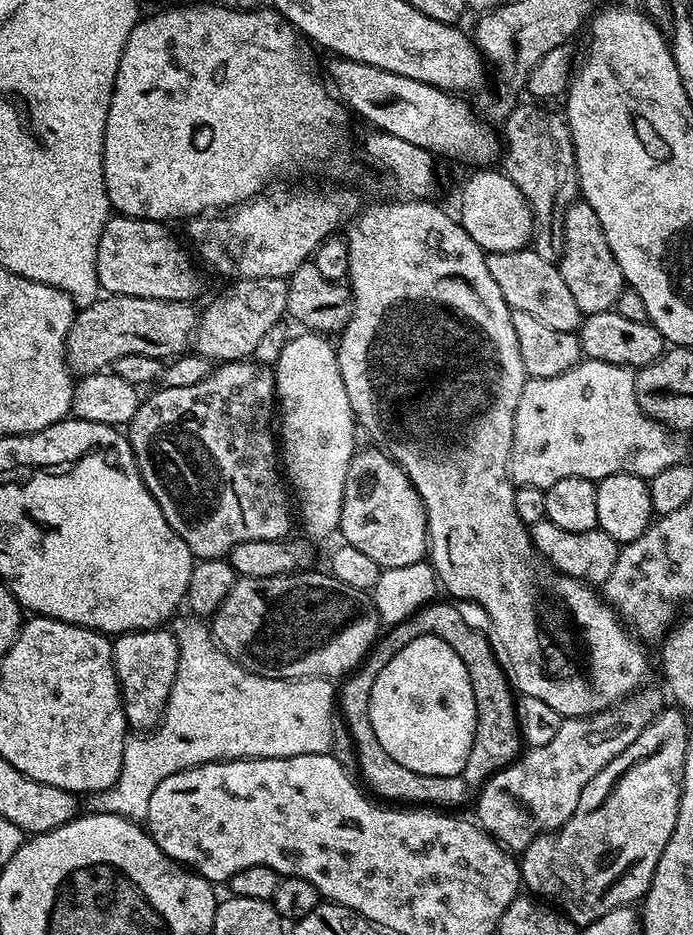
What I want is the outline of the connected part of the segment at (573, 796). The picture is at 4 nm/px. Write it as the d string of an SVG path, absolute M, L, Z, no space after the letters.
M633 695L631 697L633 700L629 704L621 703L621 708L613 707L607 713L609 716L605 720L598 720L602 718L565 719L561 723L558 734L554 734L554 738L550 738L550 742L546 742L546 746L528 748L523 755L512 760L507 767L493 773L478 792L480 801L476 804L477 817L475 816L475 819L478 821L479 827L499 841L505 849L520 854L536 835L547 830L555 830L564 824L568 820L568 816L574 812L582 788L598 774L600 768L624 756L632 748L631 744L635 745L639 741L641 732L653 722L661 707L659 698L638 695Z

